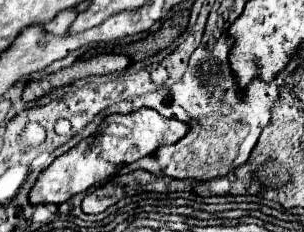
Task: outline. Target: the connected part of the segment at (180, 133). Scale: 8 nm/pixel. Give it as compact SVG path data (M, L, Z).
M139 109L129 115L109 115L97 135L81 141L77 147L73 147L69 153L57 157L35 181L29 201L31 205L39 203L65 203L77 193L87 191L91 185L101 183L103 179L111 177L121 169L123 165L129 165L149 153L153 153L161 145L171 145L183 139L189 133L189 125L179 119L167 119L155 109Z

